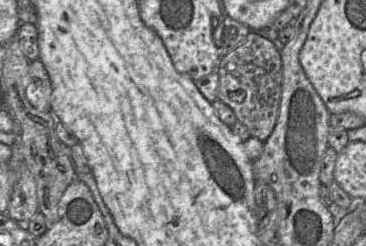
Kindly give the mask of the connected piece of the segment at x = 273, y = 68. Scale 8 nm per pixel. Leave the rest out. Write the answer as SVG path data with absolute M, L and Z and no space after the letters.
M251 31L242 43L220 58L217 72L219 75L218 99L232 109L237 121L247 128L252 137L264 142L272 133L279 112L282 86L280 52L269 39L264 38L256 31Z

